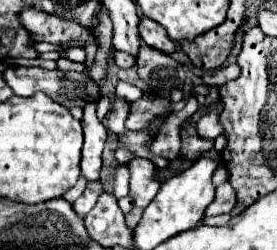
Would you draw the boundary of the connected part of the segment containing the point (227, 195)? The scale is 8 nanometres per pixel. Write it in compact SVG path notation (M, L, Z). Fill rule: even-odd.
M226 182L222 186L216 188L216 198L214 202L206 208L206 216L216 216L216 214L222 214L222 212L230 212L236 204L236 196L234 196L234 190L232 186Z

